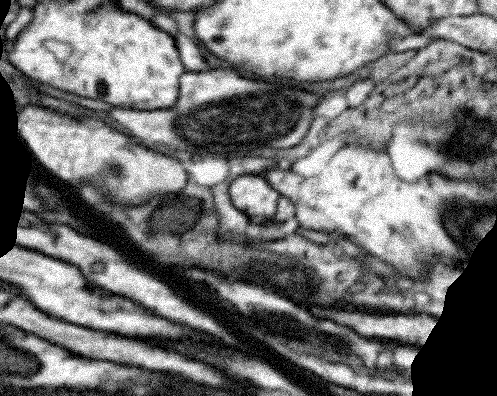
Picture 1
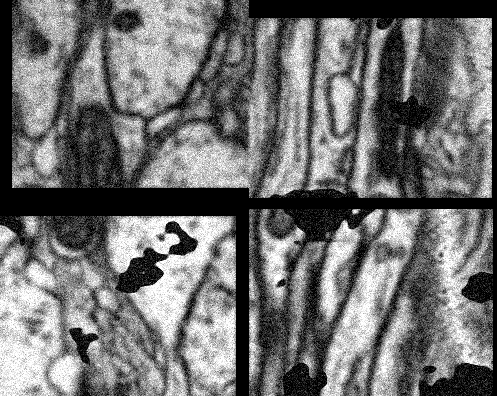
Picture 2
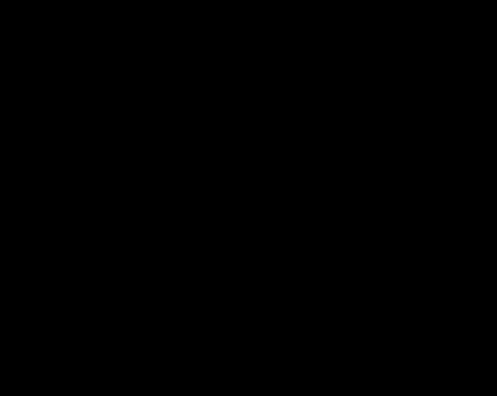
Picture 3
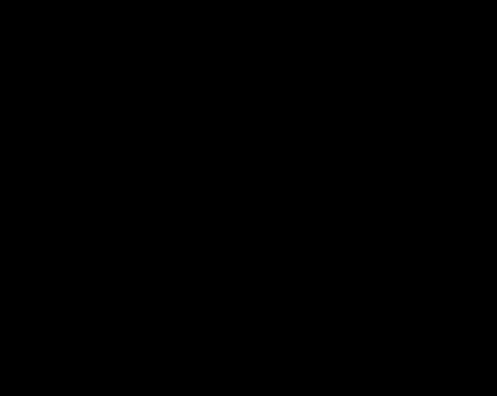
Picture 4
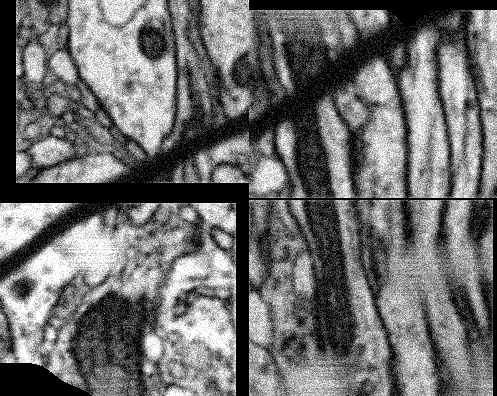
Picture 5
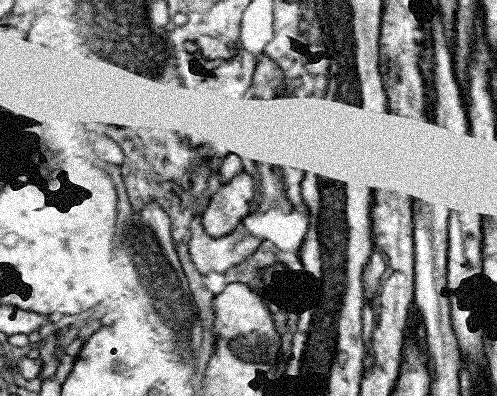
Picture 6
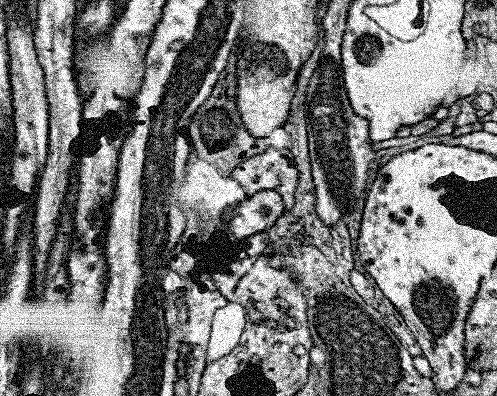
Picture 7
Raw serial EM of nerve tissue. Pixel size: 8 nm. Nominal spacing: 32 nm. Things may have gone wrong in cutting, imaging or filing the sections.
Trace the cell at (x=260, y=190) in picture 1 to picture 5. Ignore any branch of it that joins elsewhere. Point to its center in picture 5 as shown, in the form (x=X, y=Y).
(x=215, y=211)

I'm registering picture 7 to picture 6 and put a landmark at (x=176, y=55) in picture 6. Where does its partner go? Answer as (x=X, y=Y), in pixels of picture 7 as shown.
(x=307, y=316)

